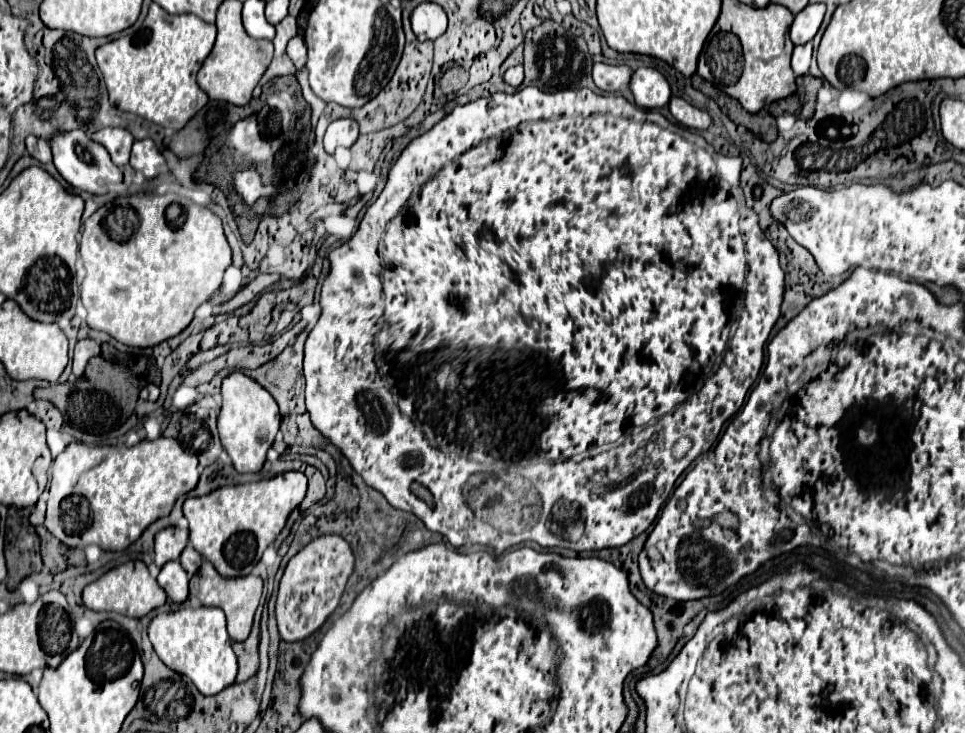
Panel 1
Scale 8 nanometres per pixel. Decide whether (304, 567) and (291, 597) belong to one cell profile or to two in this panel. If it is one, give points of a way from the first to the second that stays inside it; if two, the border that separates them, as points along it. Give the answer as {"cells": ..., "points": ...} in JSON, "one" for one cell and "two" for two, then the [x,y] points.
{"cells":"one","points":[[291,581]]}

